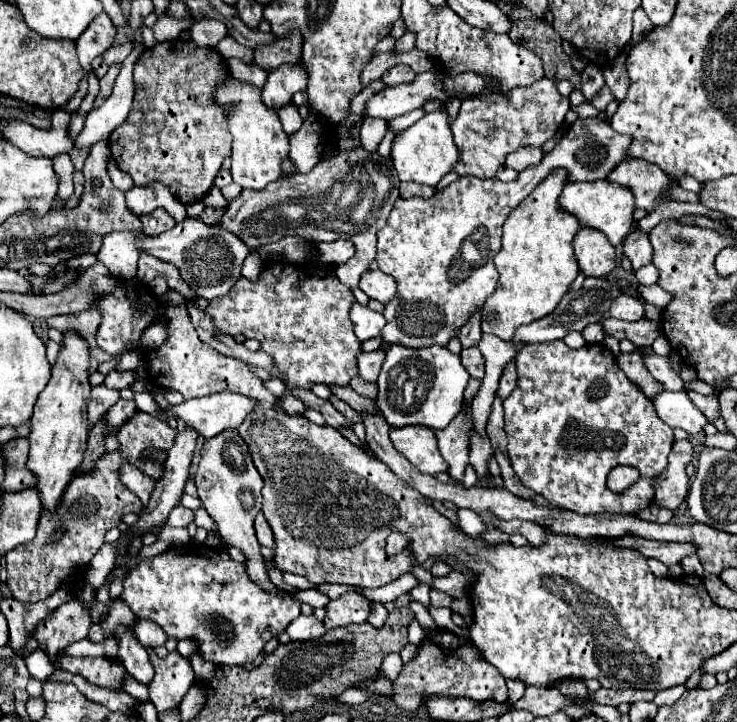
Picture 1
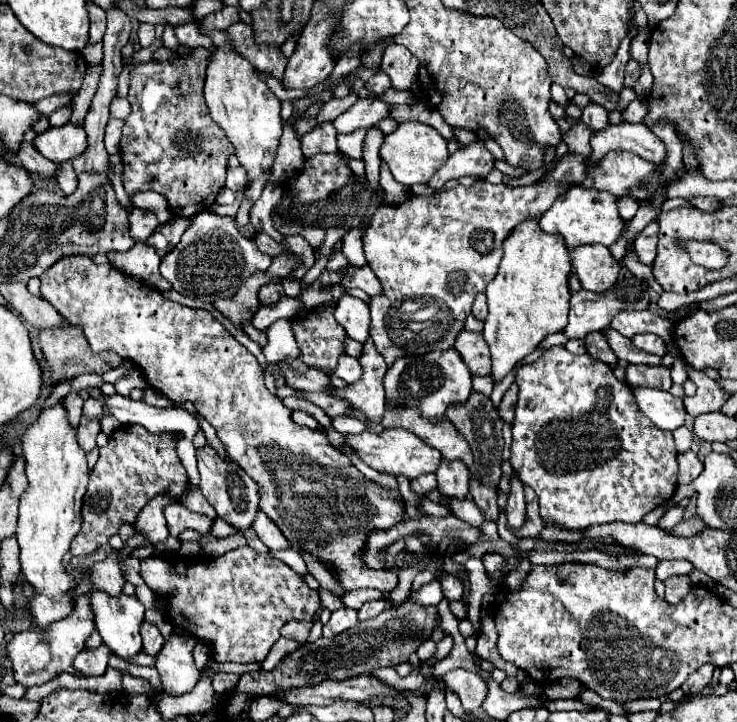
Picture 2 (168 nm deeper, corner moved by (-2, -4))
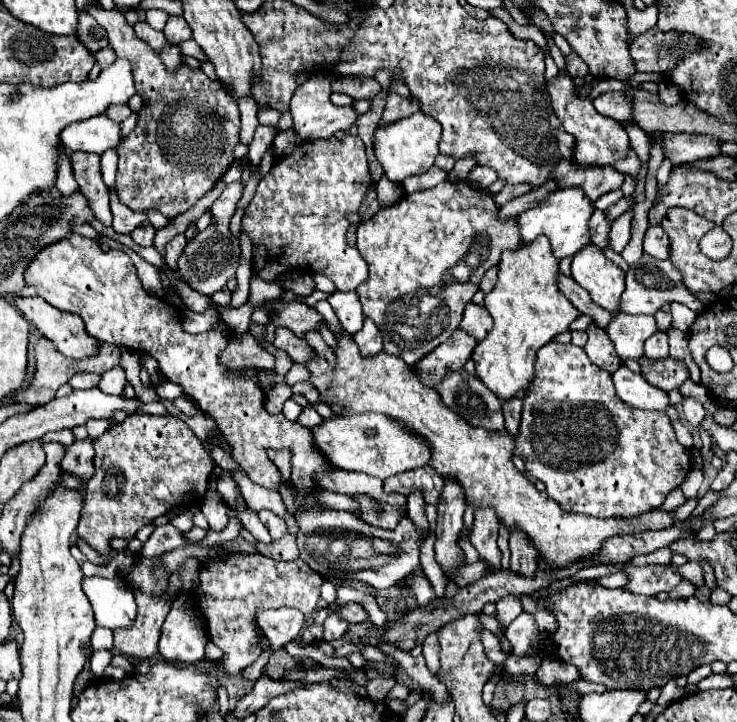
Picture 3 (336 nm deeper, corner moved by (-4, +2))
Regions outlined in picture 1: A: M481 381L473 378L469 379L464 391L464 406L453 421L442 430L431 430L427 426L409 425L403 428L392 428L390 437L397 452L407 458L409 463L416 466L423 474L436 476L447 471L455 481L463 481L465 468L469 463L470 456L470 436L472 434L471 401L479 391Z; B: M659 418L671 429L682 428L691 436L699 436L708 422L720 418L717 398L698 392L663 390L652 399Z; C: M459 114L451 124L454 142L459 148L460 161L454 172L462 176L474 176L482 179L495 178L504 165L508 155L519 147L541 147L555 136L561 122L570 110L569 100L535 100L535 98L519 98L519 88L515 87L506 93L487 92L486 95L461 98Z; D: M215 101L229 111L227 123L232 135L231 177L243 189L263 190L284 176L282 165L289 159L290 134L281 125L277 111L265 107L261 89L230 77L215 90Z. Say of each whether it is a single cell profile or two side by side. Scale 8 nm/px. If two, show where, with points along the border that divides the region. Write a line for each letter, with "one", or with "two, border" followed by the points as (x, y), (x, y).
A: two, border (435, 431), (437, 447), (440, 456), (448, 464), (448, 471)
B: two, border (687, 392), (690, 401), (708, 421)
C: one
D: one

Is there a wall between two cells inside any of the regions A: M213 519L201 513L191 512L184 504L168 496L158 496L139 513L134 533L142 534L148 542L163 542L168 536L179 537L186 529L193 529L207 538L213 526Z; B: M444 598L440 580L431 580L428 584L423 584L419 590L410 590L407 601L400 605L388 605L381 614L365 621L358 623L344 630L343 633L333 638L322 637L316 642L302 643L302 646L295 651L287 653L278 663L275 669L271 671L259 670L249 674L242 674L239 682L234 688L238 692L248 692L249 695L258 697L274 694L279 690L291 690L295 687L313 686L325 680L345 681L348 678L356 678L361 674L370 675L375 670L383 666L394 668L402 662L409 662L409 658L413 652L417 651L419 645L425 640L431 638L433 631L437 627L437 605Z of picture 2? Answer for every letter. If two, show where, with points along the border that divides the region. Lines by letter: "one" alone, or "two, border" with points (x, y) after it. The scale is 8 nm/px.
A: two, border (174, 501), (163, 509), (163, 519), (166, 522), (170, 535)
B: two, border (407, 601), (414, 601), (421, 605), (433, 605), (435, 607)

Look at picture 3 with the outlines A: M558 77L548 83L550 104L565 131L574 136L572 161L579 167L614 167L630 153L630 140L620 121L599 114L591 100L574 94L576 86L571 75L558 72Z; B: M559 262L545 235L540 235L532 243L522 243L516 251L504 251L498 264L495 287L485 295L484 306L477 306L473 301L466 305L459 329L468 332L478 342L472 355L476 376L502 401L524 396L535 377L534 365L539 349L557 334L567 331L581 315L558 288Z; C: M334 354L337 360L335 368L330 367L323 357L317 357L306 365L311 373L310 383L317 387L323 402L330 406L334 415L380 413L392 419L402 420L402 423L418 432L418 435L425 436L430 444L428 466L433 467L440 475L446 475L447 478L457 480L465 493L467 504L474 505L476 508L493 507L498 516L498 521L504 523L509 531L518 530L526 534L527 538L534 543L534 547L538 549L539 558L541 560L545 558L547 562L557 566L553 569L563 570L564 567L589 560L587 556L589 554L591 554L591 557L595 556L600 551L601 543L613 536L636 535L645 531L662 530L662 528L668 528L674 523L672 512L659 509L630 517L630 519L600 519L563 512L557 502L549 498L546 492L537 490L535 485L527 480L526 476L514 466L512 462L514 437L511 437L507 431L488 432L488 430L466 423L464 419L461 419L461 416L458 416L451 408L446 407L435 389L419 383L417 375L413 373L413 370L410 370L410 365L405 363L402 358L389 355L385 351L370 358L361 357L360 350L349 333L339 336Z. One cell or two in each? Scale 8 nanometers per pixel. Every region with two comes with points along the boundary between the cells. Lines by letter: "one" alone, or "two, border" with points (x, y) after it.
A: one
B: two, border (484, 306), (492, 319), (492, 325), (485, 337), (478, 342)
C: one

